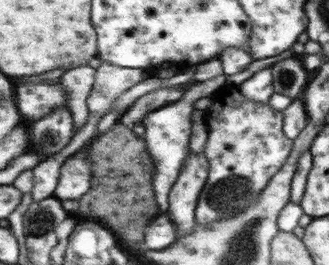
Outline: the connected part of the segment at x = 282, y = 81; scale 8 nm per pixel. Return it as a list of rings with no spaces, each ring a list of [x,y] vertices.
[[[283,59],[272,67],[275,77],[276,92],[293,100],[306,93],[309,81],[309,70],[301,60]]]

